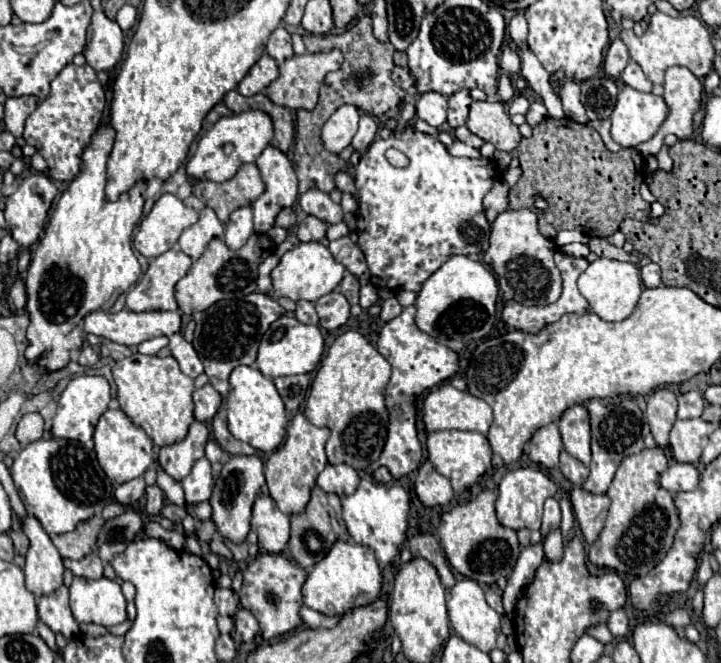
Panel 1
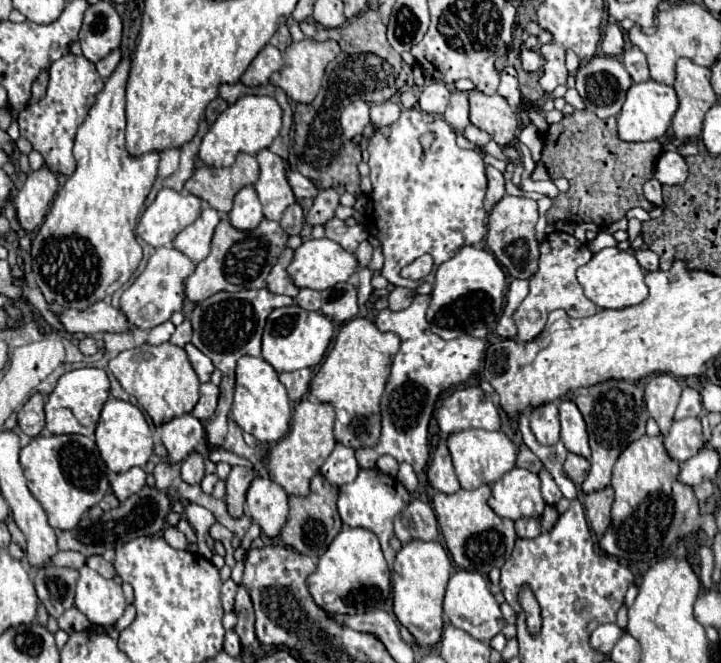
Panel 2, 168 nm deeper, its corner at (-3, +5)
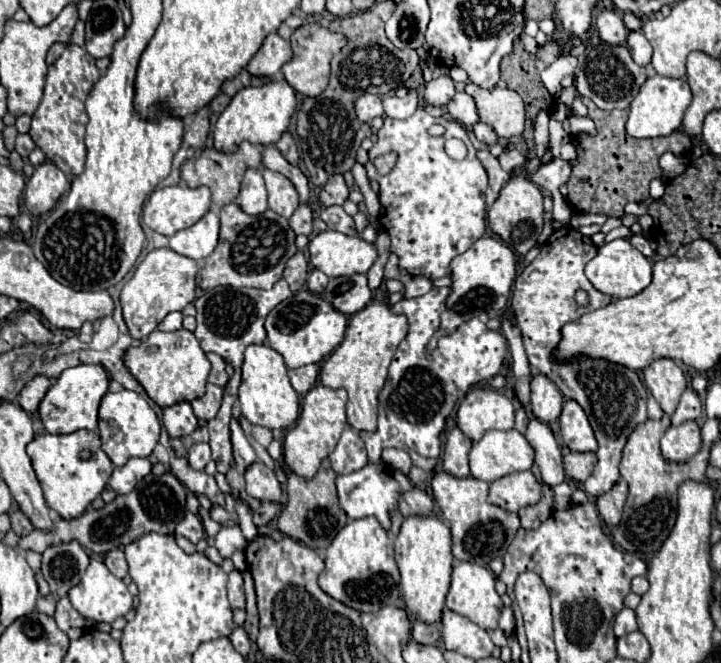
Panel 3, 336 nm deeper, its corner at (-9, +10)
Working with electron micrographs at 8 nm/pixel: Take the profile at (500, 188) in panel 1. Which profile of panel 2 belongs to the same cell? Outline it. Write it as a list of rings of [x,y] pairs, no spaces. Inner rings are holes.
[[[485,165],[485,173],[487,173],[487,195],[485,195],[485,211],[489,213],[495,203],[505,195],[505,181],[501,171],[497,171],[491,165]]]

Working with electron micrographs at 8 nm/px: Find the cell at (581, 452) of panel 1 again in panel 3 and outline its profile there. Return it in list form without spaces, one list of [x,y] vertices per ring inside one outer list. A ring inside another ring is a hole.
[[[565,402],[563,412],[559,418],[559,432],[563,436],[563,442],[569,446],[571,452],[595,452],[597,440],[593,436],[593,428],[589,426],[589,420],[585,418],[585,412],[577,402]]]

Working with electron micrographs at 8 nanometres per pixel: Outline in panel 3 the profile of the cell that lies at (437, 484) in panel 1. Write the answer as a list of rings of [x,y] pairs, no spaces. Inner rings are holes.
[[[453,428],[447,434],[447,442],[443,450],[443,470],[457,478],[467,478],[469,476],[469,462],[467,462],[469,448],[471,448],[471,440],[459,428]]]

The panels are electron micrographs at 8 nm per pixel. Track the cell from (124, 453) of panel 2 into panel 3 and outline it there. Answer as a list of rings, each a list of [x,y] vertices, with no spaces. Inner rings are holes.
[[[121,390],[115,394],[107,392],[103,396],[99,406],[99,436],[103,442],[101,448],[115,466],[123,466],[133,456],[147,458],[153,452],[155,444],[159,442],[159,430],[161,424],[157,414],[137,392]]]

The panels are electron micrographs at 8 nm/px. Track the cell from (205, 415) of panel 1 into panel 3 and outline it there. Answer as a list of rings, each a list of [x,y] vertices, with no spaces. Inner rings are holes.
[[[207,384],[205,396],[201,396],[201,398],[197,398],[197,400],[191,402],[195,416],[199,420],[211,420],[211,418],[215,418],[217,410],[221,406],[221,398],[223,398],[223,390],[219,386],[215,386],[215,384]]]

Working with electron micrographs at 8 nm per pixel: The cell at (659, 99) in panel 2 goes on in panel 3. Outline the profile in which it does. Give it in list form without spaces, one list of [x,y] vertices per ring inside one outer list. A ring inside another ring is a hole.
[[[653,76],[647,78],[641,86],[639,94],[633,98],[629,106],[629,120],[627,120],[627,134],[633,138],[657,138],[667,136],[675,130],[679,130],[683,114],[687,106],[691,104],[691,90],[689,84],[681,78],[665,78],[665,76]]]

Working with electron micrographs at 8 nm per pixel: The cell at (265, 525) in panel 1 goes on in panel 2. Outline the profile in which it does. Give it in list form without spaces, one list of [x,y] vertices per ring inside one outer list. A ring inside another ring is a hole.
[[[255,477],[245,495],[245,509],[267,537],[277,537],[287,521],[287,493],[269,477]]]

